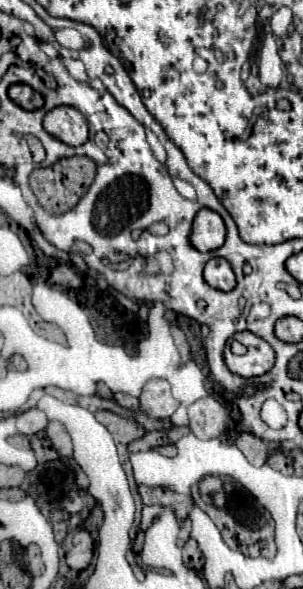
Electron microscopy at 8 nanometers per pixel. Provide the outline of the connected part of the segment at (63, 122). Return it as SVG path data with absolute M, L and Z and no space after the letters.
M58 106L46 112L44 130L56 140L70 146L80 146L88 140L88 122L72 106Z

